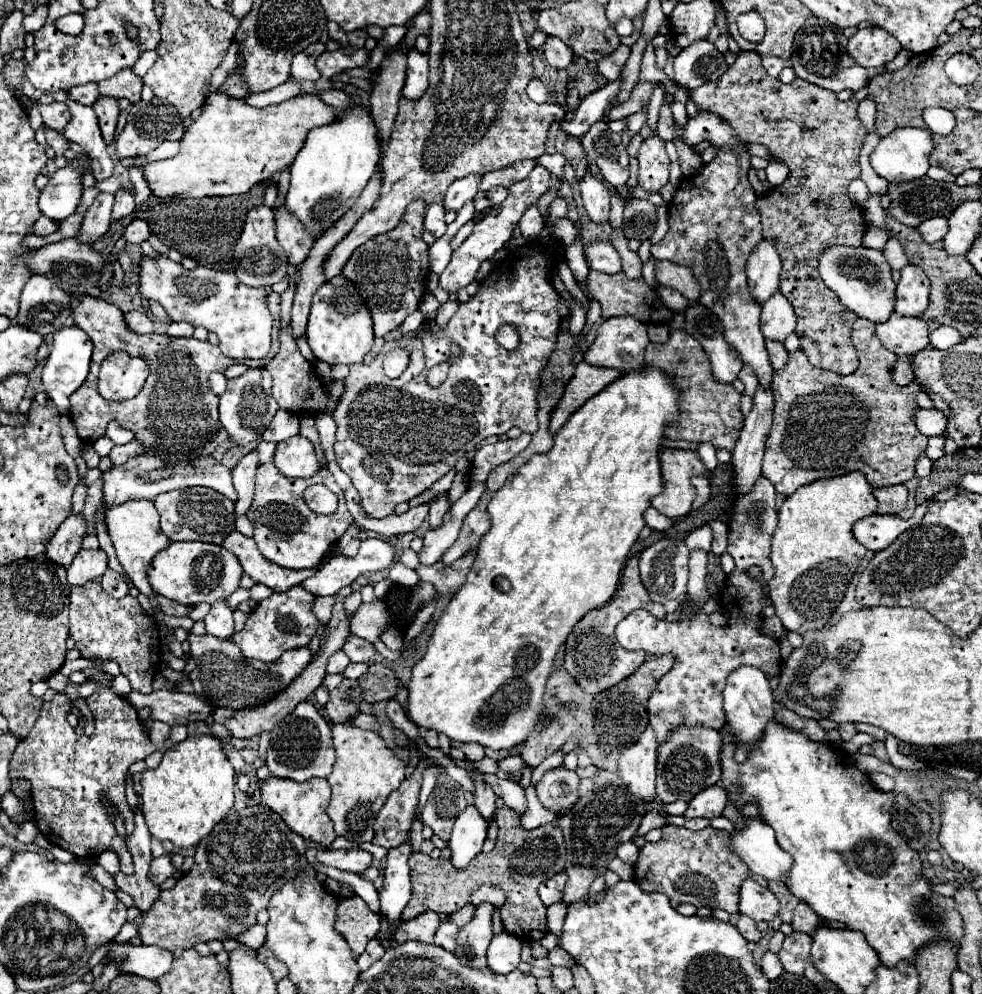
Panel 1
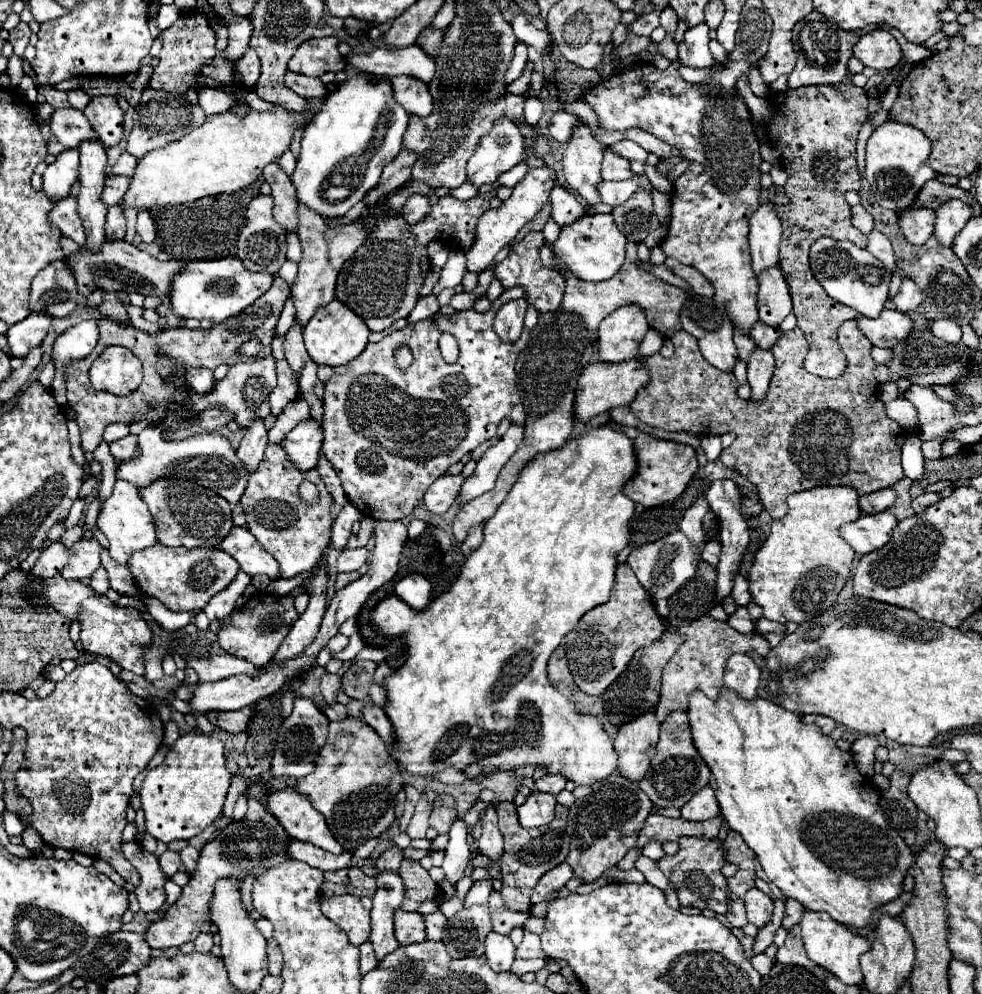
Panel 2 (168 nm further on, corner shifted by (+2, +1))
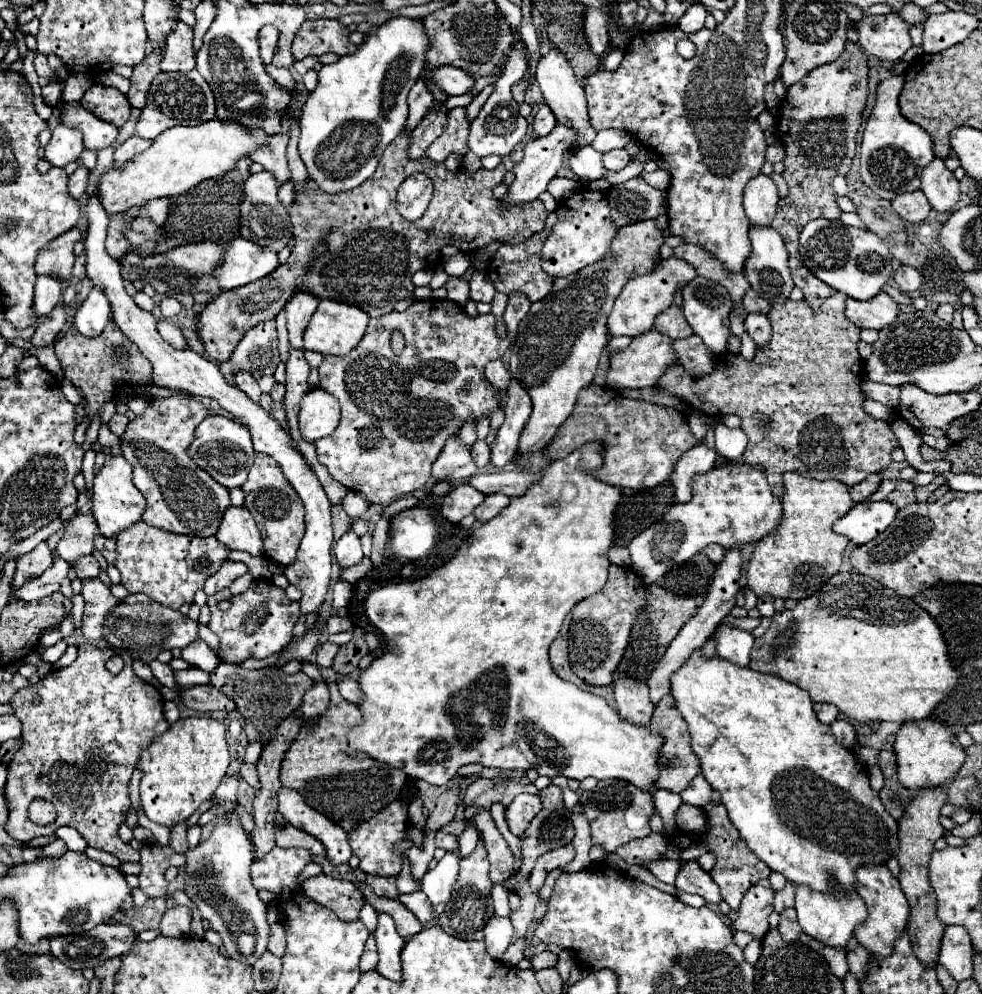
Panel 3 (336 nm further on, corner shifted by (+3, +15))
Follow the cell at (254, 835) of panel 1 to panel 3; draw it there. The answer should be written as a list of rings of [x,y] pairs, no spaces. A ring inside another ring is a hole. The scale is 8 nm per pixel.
[[[368,901],[364,902],[359,919],[366,925],[370,933],[374,933],[377,925],[377,913]]]

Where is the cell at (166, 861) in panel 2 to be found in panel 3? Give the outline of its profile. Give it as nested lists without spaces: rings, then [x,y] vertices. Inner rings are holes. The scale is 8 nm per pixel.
[[[178,825],[170,829],[170,847],[176,853],[186,853],[188,851],[188,841],[186,841],[186,825]]]

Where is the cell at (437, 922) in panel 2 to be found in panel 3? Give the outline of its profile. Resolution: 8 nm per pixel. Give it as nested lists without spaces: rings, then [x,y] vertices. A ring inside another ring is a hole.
[[[416,891],[416,893],[410,893],[410,895],[400,895],[398,901],[404,903],[418,917],[420,923],[428,925],[432,921],[432,905],[430,905],[426,893]]]

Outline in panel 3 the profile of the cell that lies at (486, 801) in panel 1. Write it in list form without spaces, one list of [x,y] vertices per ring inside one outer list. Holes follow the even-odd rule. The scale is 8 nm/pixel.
[[[480,807],[480,811],[472,817],[466,819],[466,827],[474,827],[488,851],[488,859],[490,859],[490,879],[494,883],[502,883],[506,877],[512,875],[512,867],[514,867],[514,855],[508,847],[508,843],[504,841],[504,837],[500,835],[498,827],[494,825],[494,819],[490,815],[488,807]]]

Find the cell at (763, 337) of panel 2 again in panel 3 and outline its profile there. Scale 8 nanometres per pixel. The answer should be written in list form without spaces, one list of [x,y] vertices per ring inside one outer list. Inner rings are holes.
[[[752,289],[746,293],[746,297],[744,297],[744,309],[746,309],[746,313],[764,313],[764,315],[768,315],[770,313],[770,303],[766,303],[762,297],[758,297],[758,293],[754,293]]]

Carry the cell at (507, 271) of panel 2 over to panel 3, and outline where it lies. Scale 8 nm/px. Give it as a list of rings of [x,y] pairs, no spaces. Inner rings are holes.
[[[540,231],[534,233],[530,239],[518,243],[518,245],[502,245],[496,255],[494,255],[494,267],[488,271],[488,277],[492,279],[496,291],[502,293],[512,293],[512,291],[522,291],[528,295],[530,301],[540,301],[542,297],[546,297],[552,289],[552,277],[540,267],[540,251],[542,245],[548,237],[548,231]]]

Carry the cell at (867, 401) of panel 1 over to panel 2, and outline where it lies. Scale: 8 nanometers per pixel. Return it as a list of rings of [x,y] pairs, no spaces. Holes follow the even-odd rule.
[[[851,319],[851,321],[845,321],[841,323],[839,327],[839,335],[837,335],[837,343],[839,347],[843,349],[845,353],[845,359],[847,359],[847,369],[841,377],[837,379],[821,379],[817,375],[811,375],[805,371],[803,367],[803,361],[805,361],[805,353],[807,353],[807,341],[805,341],[805,335],[799,327],[795,327],[793,331],[787,331],[783,333],[777,343],[773,345],[773,355],[775,355],[775,373],[771,377],[771,383],[769,383],[769,389],[767,389],[767,395],[763,401],[745,401],[737,395],[737,387],[739,387],[739,381],[733,373],[725,373],[725,371],[719,371],[715,369],[711,363],[707,363],[699,351],[699,345],[695,341],[695,337],[687,335],[685,331],[679,331],[673,335],[673,345],[675,345],[675,353],[673,357],[665,359],[661,357],[659,353],[657,355],[651,355],[651,357],[645,357],[643,363],[647,365],[649,373],[651,373],[651,383],[639,391],[637,399],[631,403],[631,409],[633,413],[647,425],[653,425],[653,427],[659,427],[663,431],[693,431],[697,435],[723,435],[723,433],[735,433],[737,439],[733,445],[729,445],[727,449],[723,449],[721,453],[721,461],[727,465],[727,467],[735,467],[749,483],[753,483],[757,487],[757,493],[759,493],[759,499],[761,503],[765,505],[767,513],[773,517],[773,519],[781,519],[785,515],[785,499],[787,495],[791,493],[797,493],[797,491],[805,491],[805,489],[813,489],[813,487],[823,487],[823,485],[831,485],[831,487],[839,487],[839,485],[847,485],[847,487],[853,487],[857,491],[857,495],[867,495],[867,493],[873,493],[873,491],[879,491],[879,489],[885,489],[885,487],[891,487],[893,483],[897,483],[901,477],[903,477],[903,469],[901,469],[901,435],[903,435],[903,429],[899,423],[895,423],[893,419],[889,419],[885,415],[885,409],[883,409],[883,401],[877,399],[877,381],[873,377],[873,369],[875,369],[875,361],[871,359],[871,343],[865,335],[861,335],[857,323]]]

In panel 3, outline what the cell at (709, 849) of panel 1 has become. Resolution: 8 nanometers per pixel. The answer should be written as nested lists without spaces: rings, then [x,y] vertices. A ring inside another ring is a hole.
[[[680,859],[680,873],[676,877],[676,887],[686,891],[686,893],[696,893],[700,897],[706,899],[706,903],[720,903],[720,889],[714,883],[714,879],[710,877],[708,871],[704,871],[700,867],[700,863],[696,859],[692,861],[684,861]]]

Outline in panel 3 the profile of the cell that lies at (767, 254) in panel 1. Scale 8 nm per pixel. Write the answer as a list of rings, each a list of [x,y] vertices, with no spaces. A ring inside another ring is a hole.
[[[766,175],[754,177],[744,189],[744,211],[752,227],[770,227],[776,217],[778,189]]]

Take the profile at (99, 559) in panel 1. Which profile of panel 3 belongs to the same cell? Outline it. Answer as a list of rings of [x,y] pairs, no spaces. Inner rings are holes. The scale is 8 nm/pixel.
[[[76,515],[66,525],[66,533],[58,541],[58,555],[70,565],[80,557],[90,555],[94,551],[94,537],[98,533],[96,519],[92,515]]]

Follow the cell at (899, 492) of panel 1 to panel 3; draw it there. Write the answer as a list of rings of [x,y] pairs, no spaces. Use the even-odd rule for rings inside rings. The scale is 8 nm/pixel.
[[[870,475],[870,477],[866,477],[862,483],[850,487],[850,495],[852,495],[852,499],[854,499],[856,503],[860,503],[860,501],[868,499],[868,497],[880,487],[880,483],[882,483],[882,477],[880,477],[880,475]]]

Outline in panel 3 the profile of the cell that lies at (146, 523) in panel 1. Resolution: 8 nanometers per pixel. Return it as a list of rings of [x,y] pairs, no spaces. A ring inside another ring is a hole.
[[[112,455],[104,463],[102,471],[94,477],[94,489],[92,489],[92,515],[98,523],[100,535],[104,537],[116,537],[120,531],[136,525],[142,521],[146,499],[144,495],[134,487],[132,483],[132,467],[122,455]]]

